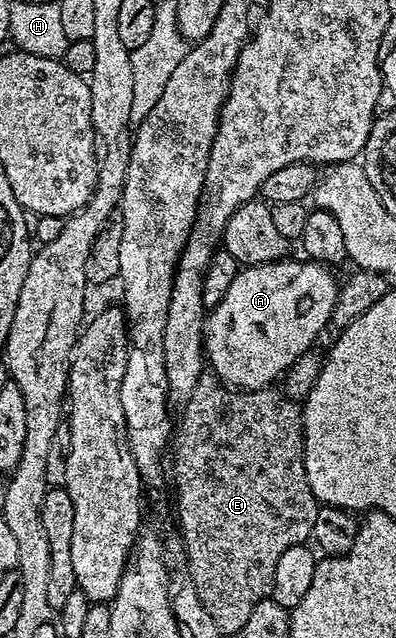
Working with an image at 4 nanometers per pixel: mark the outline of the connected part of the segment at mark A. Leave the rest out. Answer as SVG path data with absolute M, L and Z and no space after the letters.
M316 262L306 263L306 268L300 268L299 265L293 264L290 268L284 268L284 263L271 263L261 266L249 266L249 269L238 271L235 282L231 284L227 290L227 294L221 299L220 307L225 308L225 317L221 320L221 352L225 355L225 360L229 364L217 364L211 368L212 375L216 376L222 384L232 386L238 390L256 390L258 388L269 388L272 380L284 377L289 365L294 364L298 358L304 354L312 344L318 343L321 331L329 324L329 319L333 316L333 308L335 312L335 284L333 288L333 276L328 267L322 266Z

